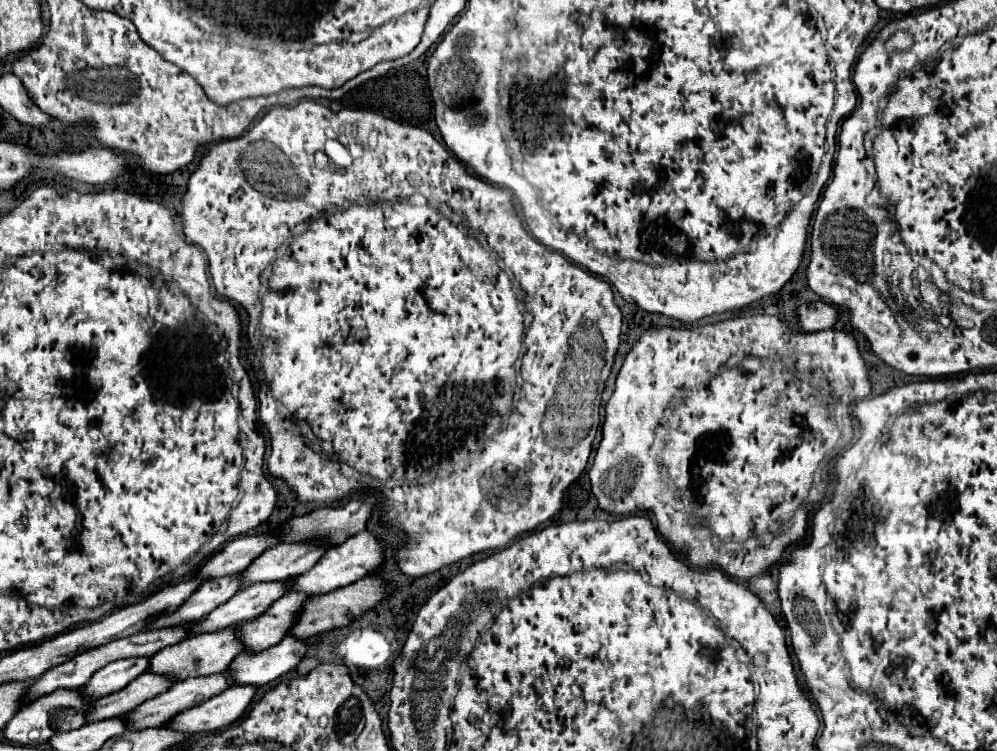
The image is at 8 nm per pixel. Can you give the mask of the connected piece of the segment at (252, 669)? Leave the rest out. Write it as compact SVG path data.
M286 636L276 646L262 650L254 656L250 654L236 656L232 666L228 666L228 670L236 680L236 684L262 686L294 670L300 664L300 660L306 656L306 652L308 652L308 644L302 638Z

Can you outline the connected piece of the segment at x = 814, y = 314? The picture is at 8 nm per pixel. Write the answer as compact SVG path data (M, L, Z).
M822 300L802 304L800 308L796 308L796 320L802 332L818 332L818 330L832 328L836 318L838 318L836 308Z

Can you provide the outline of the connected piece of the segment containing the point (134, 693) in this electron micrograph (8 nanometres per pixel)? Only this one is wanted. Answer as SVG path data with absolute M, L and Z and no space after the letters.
M144 672L140 678L130 682L124 690L112 692L104 698L98 698L92 708L92 716L88 716L88 722L100 720L100 718L114 718L116 714L128 714L136 710L140 704L144 704L150 698L156 698L158 694L164 694L176 684L176 678L168 678L164 674Z

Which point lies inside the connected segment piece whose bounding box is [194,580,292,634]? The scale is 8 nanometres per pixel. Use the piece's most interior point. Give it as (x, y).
(255, 599)

